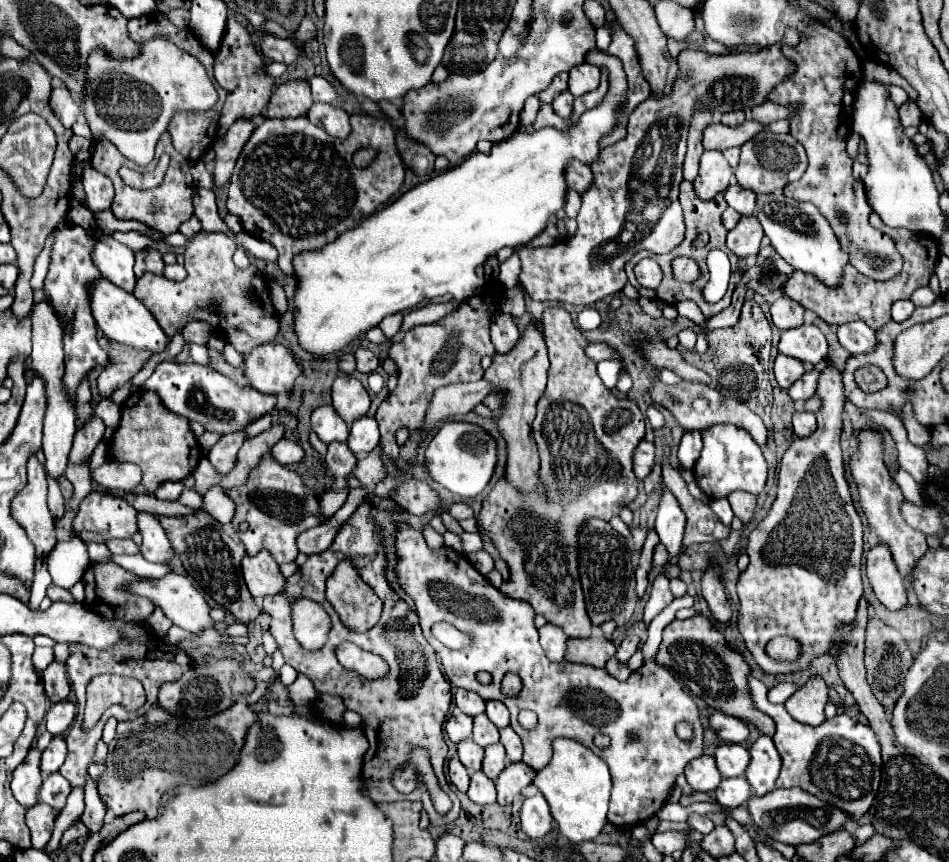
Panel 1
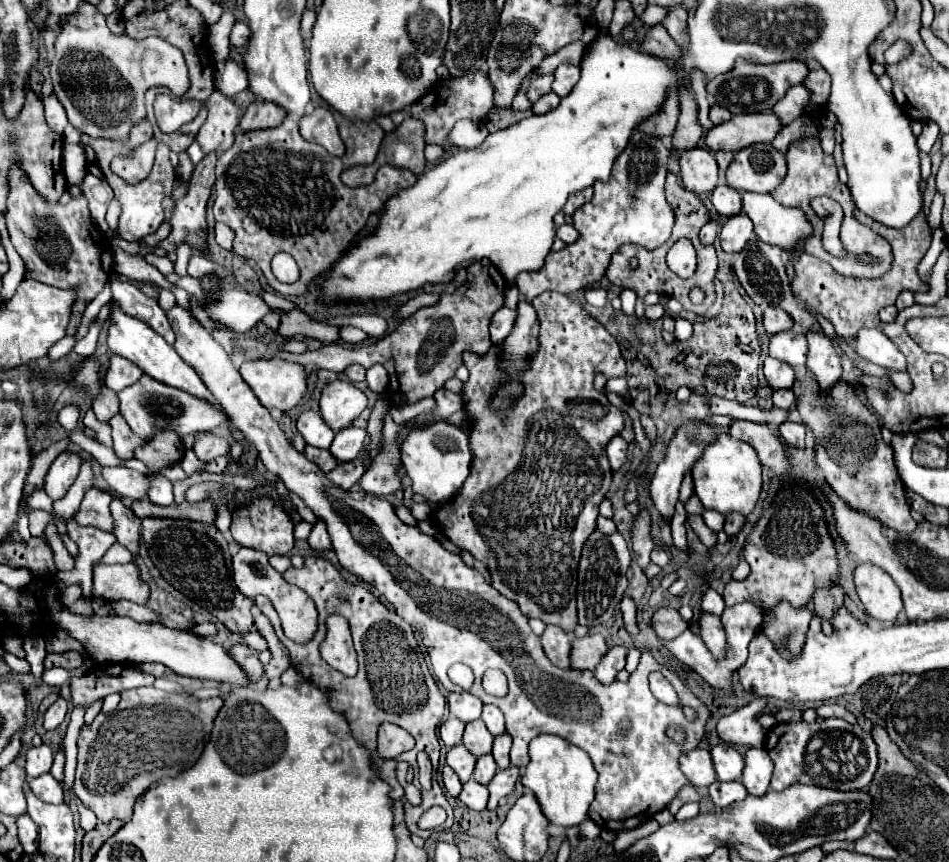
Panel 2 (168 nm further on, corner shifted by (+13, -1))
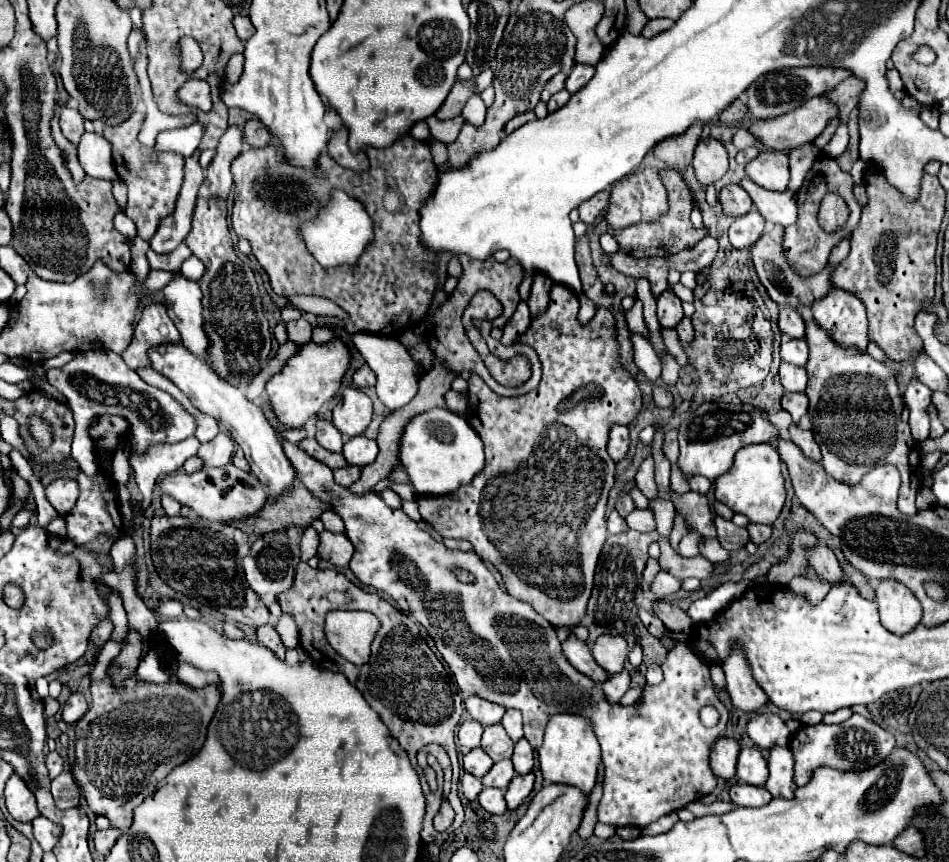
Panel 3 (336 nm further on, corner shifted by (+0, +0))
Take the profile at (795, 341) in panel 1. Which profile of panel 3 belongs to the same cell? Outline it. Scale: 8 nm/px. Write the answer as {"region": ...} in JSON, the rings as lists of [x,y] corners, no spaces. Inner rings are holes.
{"region":[[[790,338],[788,342],[782,342],[780,356],[788,364],[806,366],[806,362],[808,362],[808,344],[804,342],[804,338]]]}

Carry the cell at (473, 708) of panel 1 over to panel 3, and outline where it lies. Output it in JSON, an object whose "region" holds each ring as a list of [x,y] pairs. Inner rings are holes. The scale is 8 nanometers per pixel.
{"region":[[[476,696],[466,698],[464,704],[466,704],[468,714],[470,714],[474,720],[478,720],[482,726],[490,726],[490,724],[500,722],[502,716],[504,716],[504,712],[506,712],[502,706],[498,706],[498,704],[494,704],[494,702],[488,702],[488,700],[484,700],[484,698],[476,698]]]}

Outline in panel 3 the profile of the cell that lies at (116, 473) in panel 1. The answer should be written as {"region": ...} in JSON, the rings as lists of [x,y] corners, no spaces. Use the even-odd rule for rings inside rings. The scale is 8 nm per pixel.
{"region":[[[226,464],[222,468],[202,468],[196,474],[168,474],[166,478],[156,482],[156,488],[162,494],[176,498],[180,504],[190,506],[194,514],[198,514],[198,518],[210,522],[226,522],[252,516],[266,500],[266,492],[262,490],[260,482],[250,472],[242,472],[232,464]]]}

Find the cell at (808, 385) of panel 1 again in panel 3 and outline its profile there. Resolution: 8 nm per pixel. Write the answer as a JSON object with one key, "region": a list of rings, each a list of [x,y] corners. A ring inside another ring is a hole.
{"region":[[[804,392],[784,394],[784,398],[782,398],[782,408],[792,414],[794,422],[798,422],[798,420],[808,412],[808,396],[806,396]]]}

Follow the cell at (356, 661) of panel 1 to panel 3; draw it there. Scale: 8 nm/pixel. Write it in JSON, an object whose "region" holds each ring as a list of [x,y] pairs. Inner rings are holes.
{"region":[[[332,610],[326,616],[326,638],[330,646],[348,662],[362,666],[368,662],[370,644],[380,622],[370,612]]]}

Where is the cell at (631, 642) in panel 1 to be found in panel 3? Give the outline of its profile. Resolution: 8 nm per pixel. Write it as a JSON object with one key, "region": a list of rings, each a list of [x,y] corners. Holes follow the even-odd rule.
{"region":[[[626,668],[620,674],[610,674],[608,682],[602,684],[602,690],[604,690],[608,702],[618,702],[626,694],[626,690],[630,688],[630,682],[632,682],[632,678]]]}

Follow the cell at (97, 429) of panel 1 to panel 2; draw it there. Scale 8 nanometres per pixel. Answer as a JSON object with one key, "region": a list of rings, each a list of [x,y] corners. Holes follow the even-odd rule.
{"region":[[[63,451],[55,461],[53,465],[49,467],[49,473],[45,475],[45,485],[43,489],[47,491],[47,495],[57,501],[61,497],[65,497],[67,489],[73,485],[73,481],[77,479],[77,473],[79,473],[79,457],[75,453],[69,453],[69,451]]]}

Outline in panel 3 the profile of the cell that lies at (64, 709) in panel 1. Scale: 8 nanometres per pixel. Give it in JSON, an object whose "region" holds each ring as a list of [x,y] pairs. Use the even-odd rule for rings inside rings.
{"region":[[[76,692],[76,694],[72,694],[66,700],[66,704],[62,708],[62,720],[68,722],[68,724],[74,724],[74,722],[78,722],[86,714],[86,710],[88,710],[86,698],[80,692]]]}

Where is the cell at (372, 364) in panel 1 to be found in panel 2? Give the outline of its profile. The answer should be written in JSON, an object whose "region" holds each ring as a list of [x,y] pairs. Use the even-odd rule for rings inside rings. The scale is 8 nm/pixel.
{"region":[[[349,365],[343,373],[345,373],[345,377],[347,377],[349,381],[353,381],[353,383],[365,381],[365,369],[363,369],[361,365]]]}

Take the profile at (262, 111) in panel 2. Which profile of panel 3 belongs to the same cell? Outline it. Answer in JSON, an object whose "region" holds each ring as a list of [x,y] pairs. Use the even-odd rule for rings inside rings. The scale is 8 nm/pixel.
{"region":[[[252,118],[244,124],[244,142],[248,142],[250,146],[268,146],[272,144],[272,134],[268,134],[268,130],[264,130],[264,124],[258,118]]]}

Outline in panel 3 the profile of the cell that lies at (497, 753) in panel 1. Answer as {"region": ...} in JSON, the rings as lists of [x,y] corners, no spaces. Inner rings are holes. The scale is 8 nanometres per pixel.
{"region":[[[500,760],[494,762],[490,772],[482,778],[484,786],[494,786],[494,788],[506,788],[510,780],[514,778],[514,766],[510,760]]]}

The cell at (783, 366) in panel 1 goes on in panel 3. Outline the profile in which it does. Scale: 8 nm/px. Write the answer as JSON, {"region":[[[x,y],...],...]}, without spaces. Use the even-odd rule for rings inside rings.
{"region":[[[780,362],[780,380],[782,380],[782,386],[788,392],[804,392],[806,380],[808,380],[806,378],[806,368]]]}

